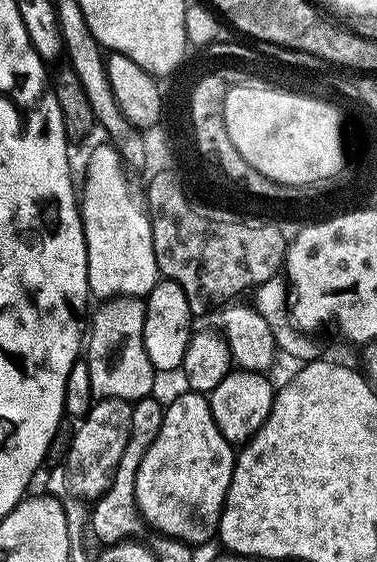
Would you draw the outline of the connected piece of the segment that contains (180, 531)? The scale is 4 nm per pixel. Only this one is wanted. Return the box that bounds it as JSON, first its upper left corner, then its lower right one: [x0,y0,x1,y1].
[136,390,236,546]

